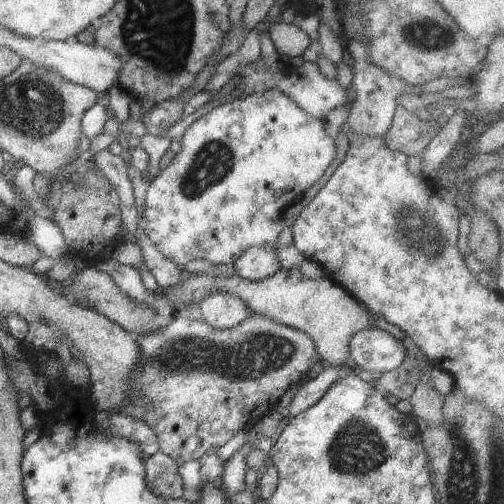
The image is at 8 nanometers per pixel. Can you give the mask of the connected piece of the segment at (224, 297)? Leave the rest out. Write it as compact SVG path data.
M212 293L200 304L201 320L206 321L215 329L231 329L243 320L246 320L252 312L235 296L226 293Z

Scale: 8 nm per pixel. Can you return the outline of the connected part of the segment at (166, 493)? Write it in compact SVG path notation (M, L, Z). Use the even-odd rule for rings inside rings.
M155 452L153 455L144 456L143 465L147 487L156 496L167 499L182 499L189 495L183 486L178 465L168 455Z

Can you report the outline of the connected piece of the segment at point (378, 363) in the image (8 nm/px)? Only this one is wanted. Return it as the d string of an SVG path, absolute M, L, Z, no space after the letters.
M365 328L349 340L350 363L357 370L384 374L396 370L407 357L402 342L388 332Z

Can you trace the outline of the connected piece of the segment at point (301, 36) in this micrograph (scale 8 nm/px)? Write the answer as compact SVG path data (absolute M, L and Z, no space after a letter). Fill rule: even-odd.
M276 22L269 28L269 33L277 52L285 60L302 56L304 50L312 44L306 31L293 24Z

